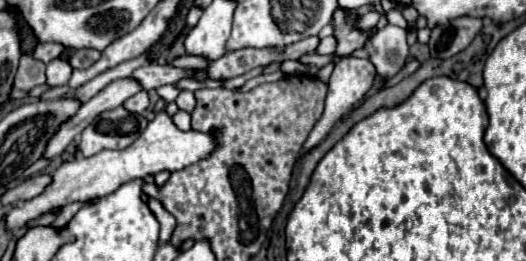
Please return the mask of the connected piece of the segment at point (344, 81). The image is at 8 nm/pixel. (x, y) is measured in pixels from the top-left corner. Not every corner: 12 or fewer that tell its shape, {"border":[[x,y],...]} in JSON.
{"border":[[341,57],[329,79],[321,119],[303,153],[371,89],[375,69],[367,59]]}

